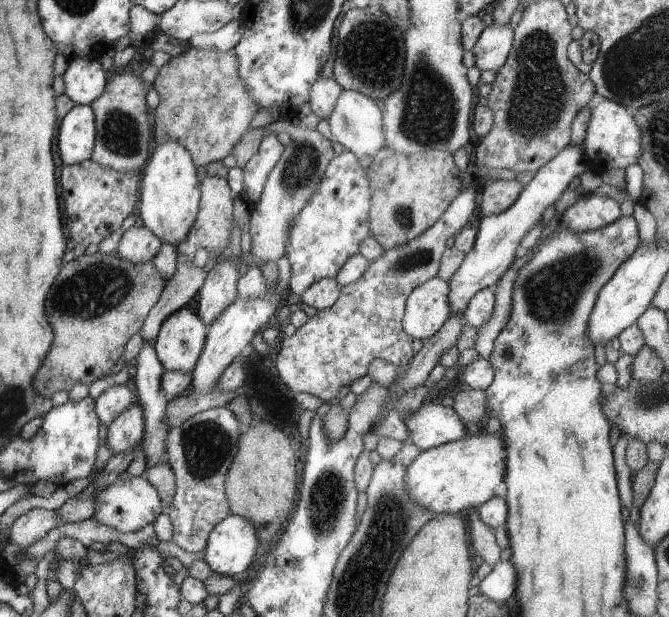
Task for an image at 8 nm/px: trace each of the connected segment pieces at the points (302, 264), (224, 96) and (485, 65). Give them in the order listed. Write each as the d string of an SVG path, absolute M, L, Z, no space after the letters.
M346 150L332 156L315 192L295 216L285 240L285 255L290 266L287 290L300 295L313 281L333 279L351 255L359 254L361 240L370 235L367 220L370 198L367 172L359 166L356 154Z
M189 47L184 52L169 58L166 64L158 67L157 74L152 83L152 88L158 94L158 105L153 112L152 143L163 144L167 140L173 140L191 155L196 167L205 166L209 162L224 159L245 130L249 128L249 122L253 114L259 111L259 104L247 96L247 86L239 78L237 55L234 48L225 52L217 50L199 50Z
M492 22L479 34L476 44L471 48L474 58L474 66L481 72L483 70L493 70L497 72L507 55L511 50L512 45L512 29L508 24L501 26Z

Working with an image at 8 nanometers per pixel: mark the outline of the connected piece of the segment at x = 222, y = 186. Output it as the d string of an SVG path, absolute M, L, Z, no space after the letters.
M206 175L199 183L200 201L195 222L189 228L183 242L176 246L176 265L171 278L163 287L159 300L151 307L145 316L139 334L143 342L155 342L161 323L167 316L179 308L186 306L187 302L201 288L207 272L213 268L215 260L224 255L232 228L232 197L233 194L227 181L222 177Z

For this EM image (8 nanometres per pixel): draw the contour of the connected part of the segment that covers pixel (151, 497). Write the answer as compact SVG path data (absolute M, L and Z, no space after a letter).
M119 473L105 490L101 490L95 496L95 512L92 517L107 528L127 533L143 528L161 513L161 502L159 502L157 490L144 479L143 475L121 478L121 473Z

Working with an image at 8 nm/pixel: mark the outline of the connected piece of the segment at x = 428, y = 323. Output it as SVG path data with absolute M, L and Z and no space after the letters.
M435 276L411 290L404 302L403 330L424 341L450 316L447 282Z

